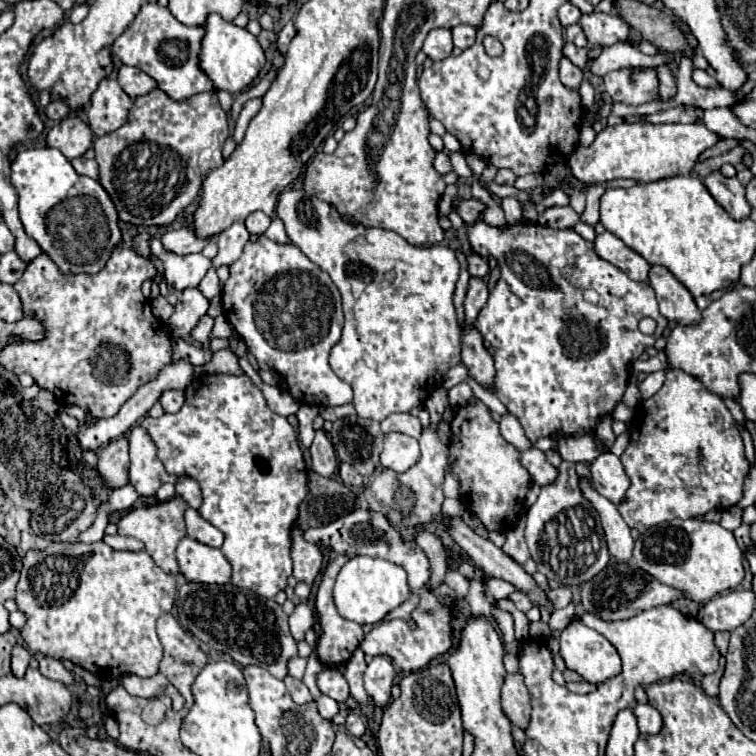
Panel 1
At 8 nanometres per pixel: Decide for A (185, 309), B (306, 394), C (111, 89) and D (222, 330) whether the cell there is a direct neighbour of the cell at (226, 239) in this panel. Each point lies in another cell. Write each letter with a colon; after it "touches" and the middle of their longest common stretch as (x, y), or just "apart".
A: apart
B: touches (240, 255)
C: apart
D: apart

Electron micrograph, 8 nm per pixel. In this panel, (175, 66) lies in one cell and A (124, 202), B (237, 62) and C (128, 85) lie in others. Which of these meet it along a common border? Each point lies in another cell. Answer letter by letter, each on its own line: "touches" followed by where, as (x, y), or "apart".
A: touches (182, 99)
B: touches (198, 60)
C: touches (143, 71)

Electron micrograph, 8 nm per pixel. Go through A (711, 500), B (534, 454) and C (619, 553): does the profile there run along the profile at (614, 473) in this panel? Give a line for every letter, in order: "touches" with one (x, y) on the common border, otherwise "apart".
A: touches (626, 476)
B: apart
C: touches (600, 493)

